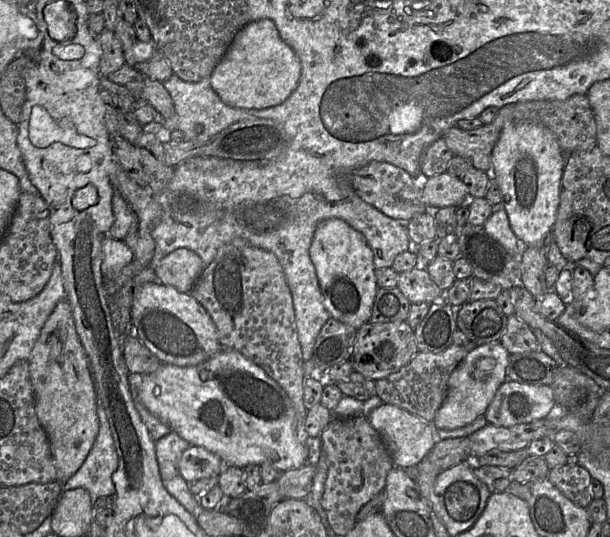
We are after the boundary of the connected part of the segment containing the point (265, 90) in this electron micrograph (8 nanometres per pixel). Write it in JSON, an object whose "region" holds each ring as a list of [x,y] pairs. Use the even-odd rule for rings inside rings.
{"region":[[[270,19],[247,23],[234,37],[210,78],[223,103],[234,108],[265,109],[282,104],[297,88],[301,77],[298,56],[280,37]]]}

